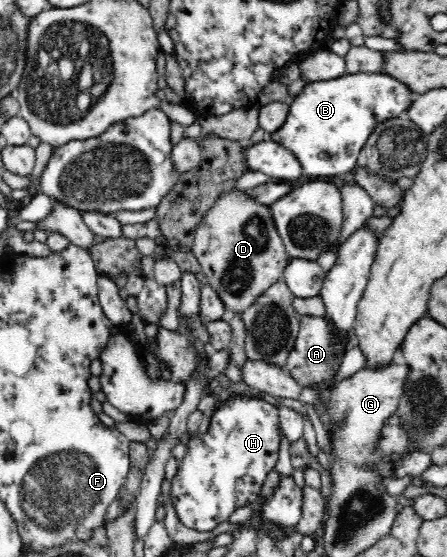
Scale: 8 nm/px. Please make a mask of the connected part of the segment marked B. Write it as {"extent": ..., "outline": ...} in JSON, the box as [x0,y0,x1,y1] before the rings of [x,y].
{"extent":[267,73,415,180],"outline":[[[382,73],[344,74],[330,81],[306,83],[289,105],[284,125],[267,138],[294,152],[306,175],[331,180],[349,171],[354,173],[358,156],[376,126],[404,114],[415,96],[405,85]]]}

